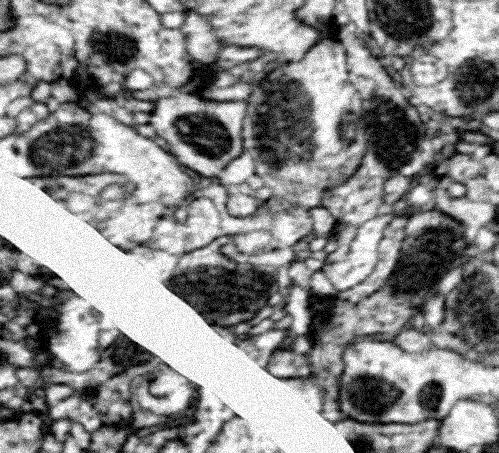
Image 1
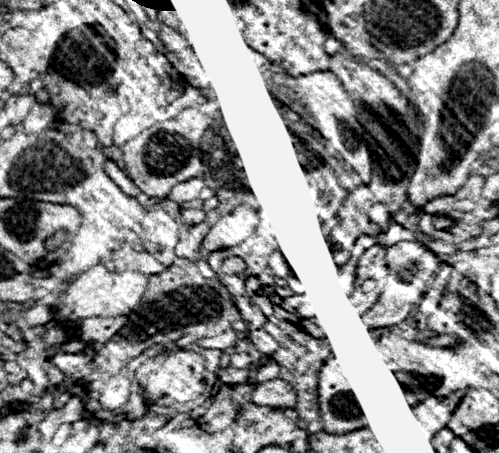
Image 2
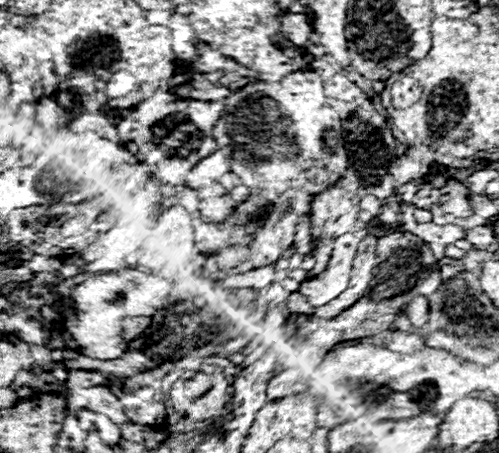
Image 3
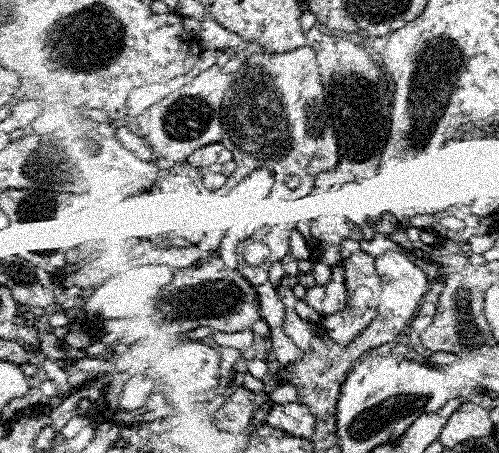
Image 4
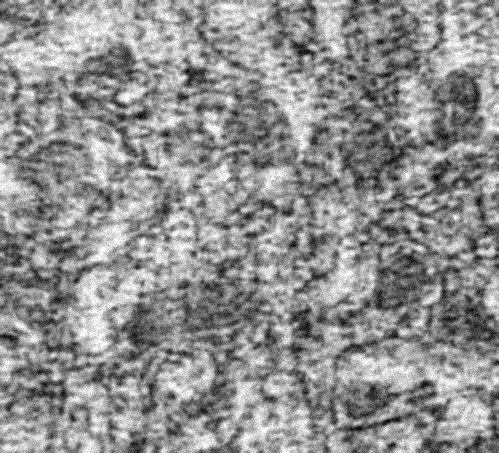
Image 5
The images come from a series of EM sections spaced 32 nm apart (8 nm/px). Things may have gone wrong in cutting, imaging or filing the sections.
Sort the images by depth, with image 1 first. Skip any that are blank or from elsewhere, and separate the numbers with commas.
1, 3, 5, 2, 4

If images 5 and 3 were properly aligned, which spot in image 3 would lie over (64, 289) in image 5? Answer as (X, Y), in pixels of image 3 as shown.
(65, 290)

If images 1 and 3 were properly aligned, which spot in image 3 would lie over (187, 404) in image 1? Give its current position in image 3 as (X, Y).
(222, 403)

